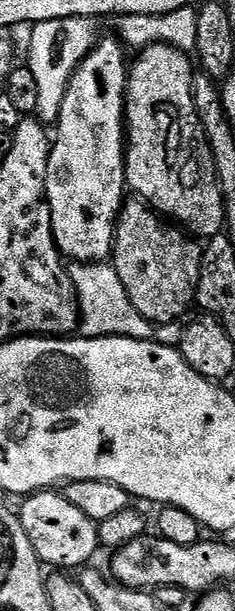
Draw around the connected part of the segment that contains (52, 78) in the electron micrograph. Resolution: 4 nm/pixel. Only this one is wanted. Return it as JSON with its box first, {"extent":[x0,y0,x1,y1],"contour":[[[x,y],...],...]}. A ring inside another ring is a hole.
{"extent":[28,16,100,126],"contour":[[[71,16],[66,19],[50,19],[31,27],[30,42],[28,44],[28,68],[32,71],[32,80],[36,83],[36,112],[41,124],[45,126],[55,125],[62,110],[62,98],[66,98],[66,90],[70,78],[78,70],[78,66],[90,54],[90,50],[96,47],[96,41],[100,38],[99,24],[93,17]]]}

